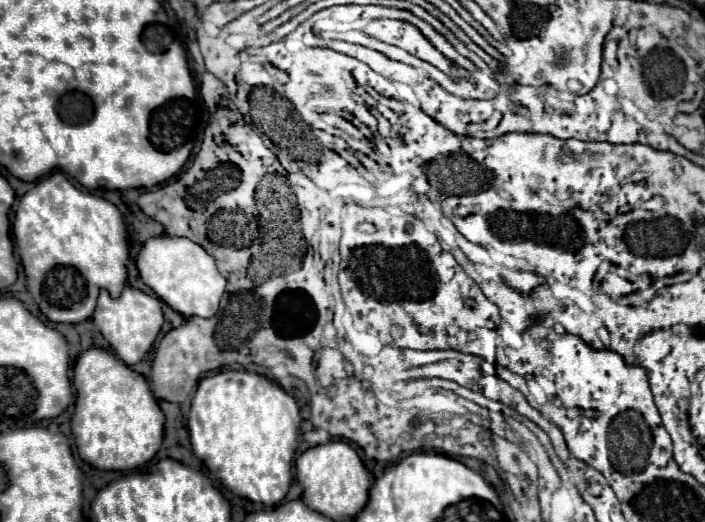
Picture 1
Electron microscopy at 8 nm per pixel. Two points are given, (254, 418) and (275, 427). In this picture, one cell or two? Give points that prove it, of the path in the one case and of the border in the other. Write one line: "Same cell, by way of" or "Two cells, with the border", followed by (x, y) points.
Same cell, by way of (266, 417)

